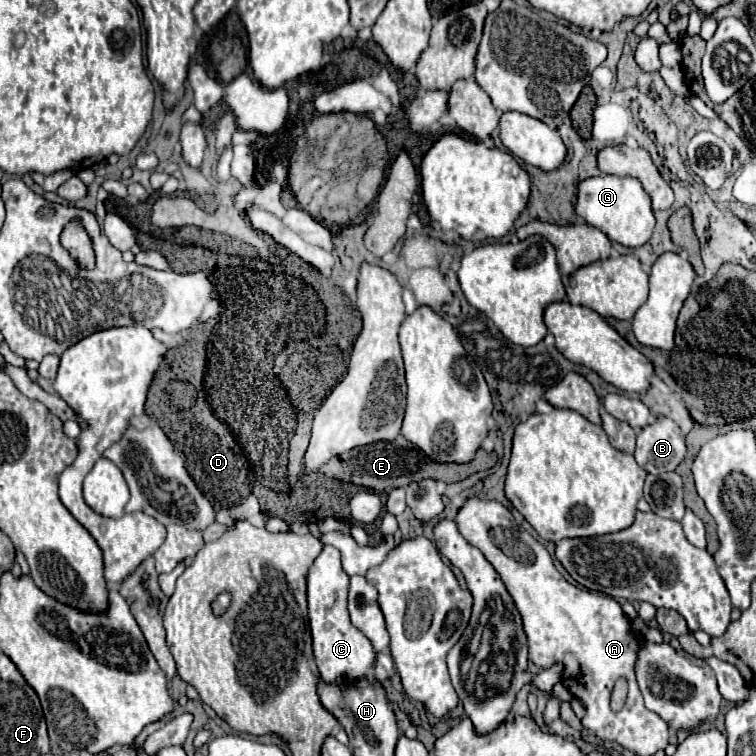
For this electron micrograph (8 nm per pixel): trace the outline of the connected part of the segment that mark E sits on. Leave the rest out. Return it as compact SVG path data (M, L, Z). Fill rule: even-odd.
M398 435L392 441L376 441L376 443L362 445L362 447L356 447L352 451L346 451L342 455L336 455L328 463L324 463L320 467L320 471L326 477L350 481L354 485L362 485L362 487L368 487L372 491L386 491L386 489L394 489L394 487L404 487L412 481L422 481L426 477L442 479L446 483L454 483L454 481L460 481L460 479L464 479L464 477L468 477L476 471L492 467L494 461L496 461L494 453L490 455L490 453L478 449L476 457L468 463L436 463L428 455L424 455L416 445L412 445L408 439Z

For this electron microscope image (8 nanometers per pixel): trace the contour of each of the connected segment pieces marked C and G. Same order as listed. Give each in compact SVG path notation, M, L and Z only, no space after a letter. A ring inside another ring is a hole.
M332 545L322 547L322 553L314 559L306 575L308 585L308 623L312 631L312 649L318 671L324 681L342 681L342 675L348 679L360 679L372 673L376 651L368 637L356 629L348 617L346 595L348 595L348 575L340 563L340 551Z
M596 175L578 183L576 213L590 225L598 227L608 235L610 241L616 241L624 247L644 245L654 231L654 211L652 201L638 179L618 177L618 175Z

